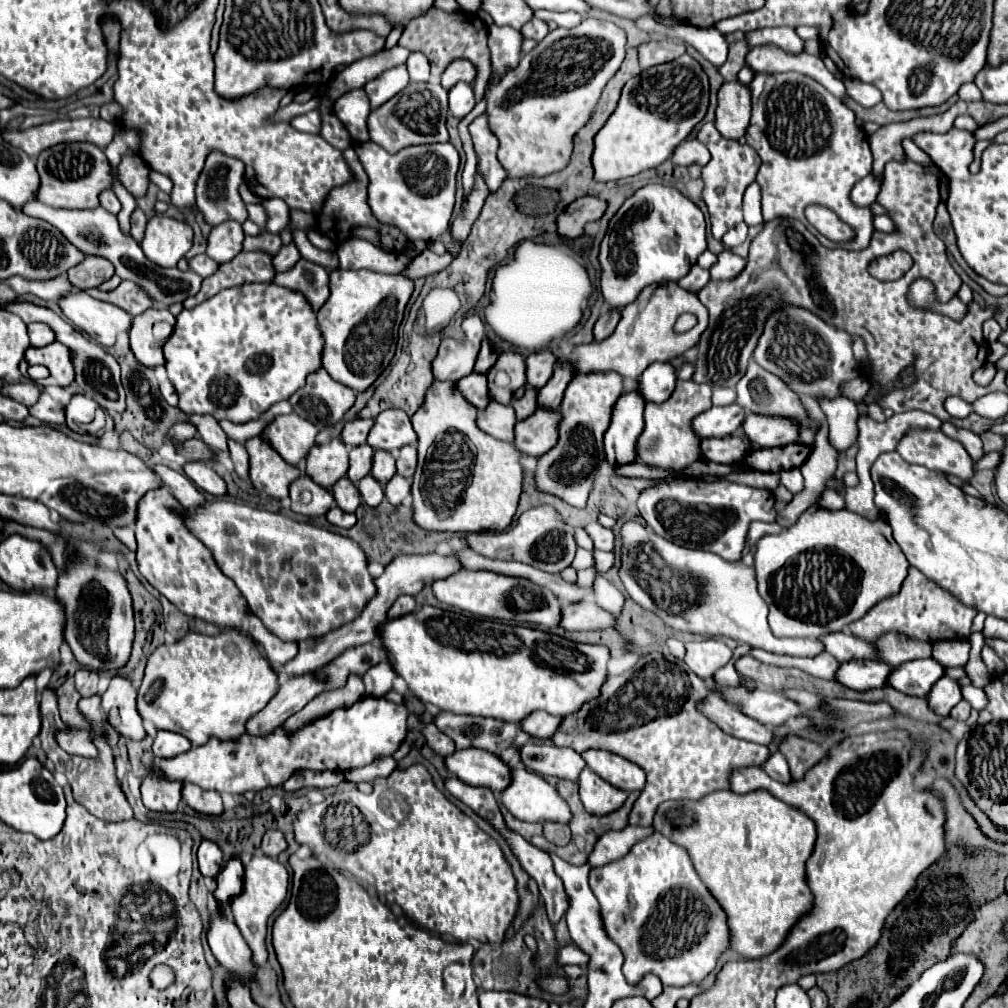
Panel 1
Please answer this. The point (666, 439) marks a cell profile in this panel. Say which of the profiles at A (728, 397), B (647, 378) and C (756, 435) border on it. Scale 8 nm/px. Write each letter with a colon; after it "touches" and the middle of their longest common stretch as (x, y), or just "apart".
A: touches (711, 397)
B: touches (667, 399)
C: apart

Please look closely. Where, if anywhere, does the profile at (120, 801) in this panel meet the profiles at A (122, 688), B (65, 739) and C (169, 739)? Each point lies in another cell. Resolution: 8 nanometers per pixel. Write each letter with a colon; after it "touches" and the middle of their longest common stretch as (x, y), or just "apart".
A: touches (104, 713)
B: touches (73, 753)
C: apart

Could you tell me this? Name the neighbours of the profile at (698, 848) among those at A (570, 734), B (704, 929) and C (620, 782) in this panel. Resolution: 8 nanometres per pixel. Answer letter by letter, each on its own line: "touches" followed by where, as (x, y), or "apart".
A: touches (685, 799)
B: touches (703, 884)
C: apart

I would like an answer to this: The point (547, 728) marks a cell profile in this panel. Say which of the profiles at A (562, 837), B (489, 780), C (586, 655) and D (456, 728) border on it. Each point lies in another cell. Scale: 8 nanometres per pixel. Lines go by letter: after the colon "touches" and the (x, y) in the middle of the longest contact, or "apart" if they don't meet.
A: apart
B: apart
C: touches (540, 710)
D: touches (526, 732)

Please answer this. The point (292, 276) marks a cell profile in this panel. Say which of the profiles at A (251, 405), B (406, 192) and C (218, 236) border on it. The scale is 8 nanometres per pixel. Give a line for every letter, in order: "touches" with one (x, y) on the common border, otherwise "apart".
A: touches (299, 292)
B: apart
C: apart

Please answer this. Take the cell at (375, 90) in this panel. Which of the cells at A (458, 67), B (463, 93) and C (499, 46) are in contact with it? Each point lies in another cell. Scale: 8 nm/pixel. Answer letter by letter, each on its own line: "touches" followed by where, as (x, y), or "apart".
A: apart
B: apart
C: apart

